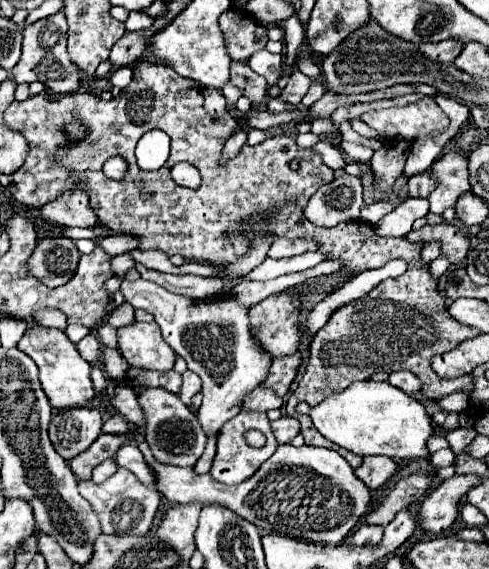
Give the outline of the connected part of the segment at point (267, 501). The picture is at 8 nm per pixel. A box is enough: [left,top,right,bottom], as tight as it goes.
[138,442,370,546]

